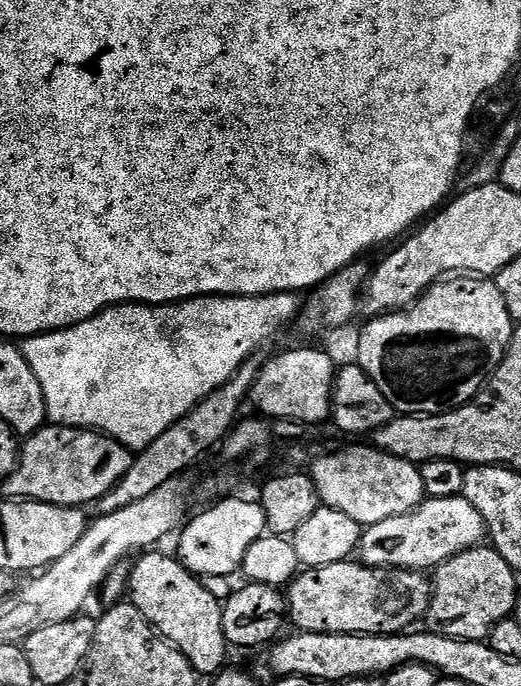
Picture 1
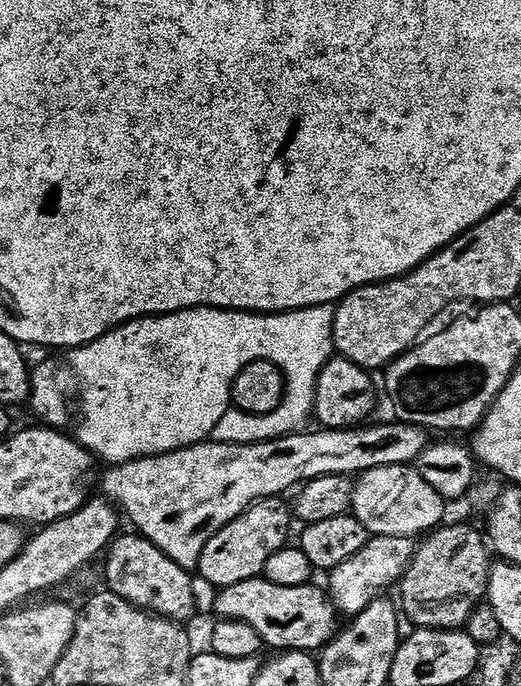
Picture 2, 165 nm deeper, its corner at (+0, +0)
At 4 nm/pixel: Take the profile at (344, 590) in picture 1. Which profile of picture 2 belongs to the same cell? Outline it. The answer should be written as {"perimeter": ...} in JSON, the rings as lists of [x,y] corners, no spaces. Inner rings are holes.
{"perimeter":[[[257,578],[238,582],[238,586],[226,586],[219,589],[216,595],[216,612],[220,620],[237,620],[246,622],[246,626],[254,626],[258,634],[264,640],[269,649],[277,648],[277,653],[286,652],[306,652],[316,654],[323,649],[324,645],[330,643],[332,639],[341,631],[341,613],[338,605],[331,595],[319,583],[313,582],[302,586],[274,586],[274,582]]]}

